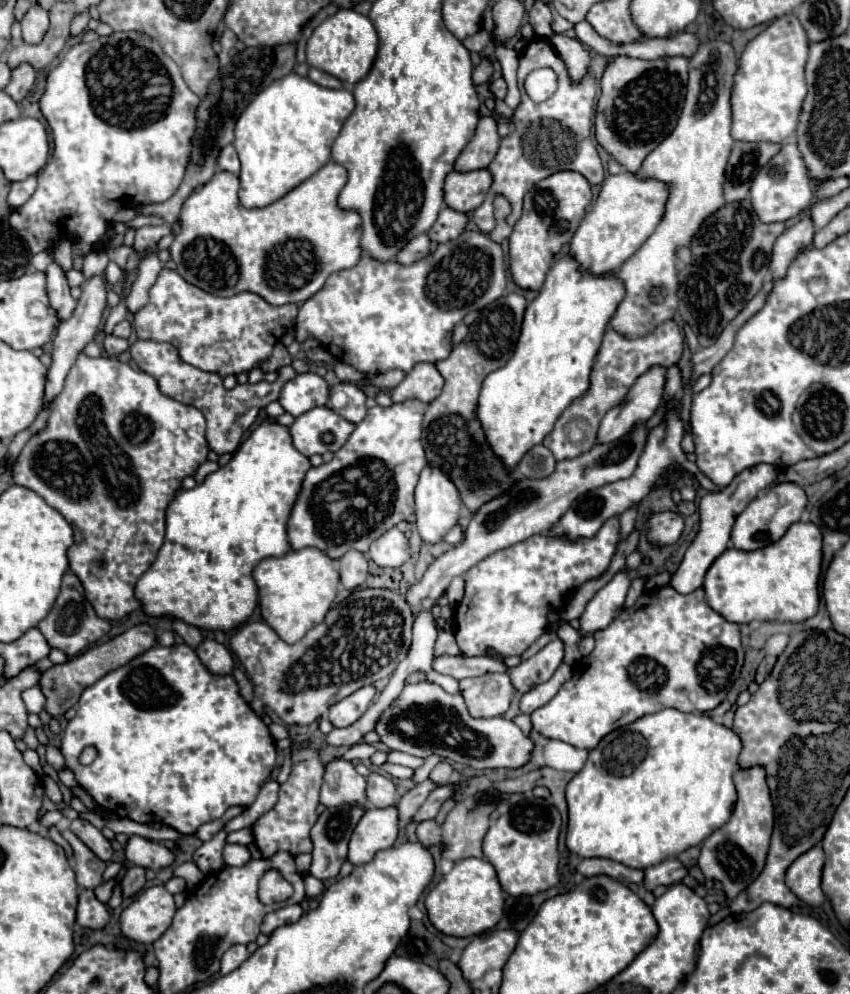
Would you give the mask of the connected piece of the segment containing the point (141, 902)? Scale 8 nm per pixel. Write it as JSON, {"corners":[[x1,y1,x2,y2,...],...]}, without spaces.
{"corners":[[156,884,146,888,122,912,120,928,128,938,136,942,152,944,172,924,174,912,176,912,174,896,166,892,162,884]]}

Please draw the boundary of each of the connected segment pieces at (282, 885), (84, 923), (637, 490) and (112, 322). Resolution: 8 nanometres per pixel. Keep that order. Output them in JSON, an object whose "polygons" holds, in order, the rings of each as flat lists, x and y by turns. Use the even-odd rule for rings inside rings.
{"polygons":[[[270,868,264,872,264,876,260,878,260,890,258,890,258,898,264,904,274,904,274,902,284,902,286,898,292,896,292,888,290,882,284,880,284,876,276,870]],[[84,890,78,896,78,910,76,910,76,922,82,928,104,928,108,922,110,914,108,914,108,906,102,904,92,890]],[[666,416,664,422,658,424,650,432,648,444,646,444,646,448,638,460,638,468,636,468,634,476,630,476,628,480,618,480,614,484,606,484,602,488,594,488,594,490,582,494,578,500,574,500,574,504,568,508,568,512,560,518,560,522,548,534,566,536,570,540,592,538,598,532,598,528,604,524,604,520,608,520,612,516,620,516,626,508,640,502,652,490,652,486,656,484,660,474,670,466,670,460,678,460,678,463,694,476,702,488,708,491,719,491,720,488,704,476,695,463,687,459,687,455,680,448,680,440,682,440,682,420,678,420,678,416]],[[122,296,118,308,114,308,114,310,110,312,108,320,104,322,104,332,106,332,106,334,112,334,112,328,114,328,114,326,124,318,124,314,126,314,126,300,124,300,124,296]]]}

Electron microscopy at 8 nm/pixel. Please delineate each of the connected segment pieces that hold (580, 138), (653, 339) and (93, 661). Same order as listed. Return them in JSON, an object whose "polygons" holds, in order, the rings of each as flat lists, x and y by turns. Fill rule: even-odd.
{"polygons":[[[532,38,520,54,518,88,520,88,522,98,520,98,520,104,514,110,514,116,508,124,510,134,500,140,498,154,494,156,492,164,488,166,488,172,492,174,492,186,486,192,486,200,482,202,482,206,478,206,472,212,476,226,486,234,496,226,496,218,492,212,494,210,492,200,496,194,504,194,510,200,512,214,506,218,506,222,512,226,518,220,518,216,522,214,524,194,534,184,538,184,542,178,546,178,554,172,574,170,574,172,580,172,590,184,602,184,604,182,604,168,602,168,600,156,598,156,596,146,594,146,592,136,590,136,592,114,594,114,594,96,598,90,594,78,586,76,586,80,582,80,582,84,578,84,578,86,570,84,570,80,566,76,566,68,562,64,562,60,558,58,558,54,554,52,554,48,550,48,550,42,544,38],[538,66,552,68,558,76,556,94,552,98,540,102,540,104,532,102,528,98,528,94,524,94,524,80]],[[668,320,668,322,660,324,654,330,654,334,638,338,638,340,626,340,626,338,618,336,614,330,606,330,602,346,600,346,596,362,594,362,594,368,592,368,592,374,590,374,590,388,588,388,588,392,584,396,580,396,578,400,574,400,562,412,562,416,554,424,554,430,544,438,542,444,546,444,546,448,552,450,552,454,556,456,556,460,574,458,574,456,590,450,594,446,592,440,584,440,582,444,568,442,568,438,564,434,564,424,570,422,572,418,584,418,584,420,590,422,592,436,594,436,596,430,598,430,598,424,600,424,602,416,610,408,614,408,626,396,626,392,630,390,630,386,634,384,634,380,640,374,644,374,652,366,652,362,678,362,680,356,682,356,682,350,684,350,684,336,682,336,680,326,674,320]],[[138,624,138,626,134,626,134,628,126,630,126,632,122,632,122,634,114,636,114,638,110,638,108,642,96,644,96,646,92,646,90,650,86,650,84,654,74,656,74,658,70,658,68,662,58,664,58,666,52,666,50,670,42,672,40,690,42,690,42,694,46,696,46,712,48,712,50,716,54,716,54,718,56,718,56,716,62,716,68,708,72,708,72,706,78,702,78,698,80,698,80,694,82,694,84,688,92,686,96,680,100,680,100,678,106,676,108,672,112,672,112,670,124,666,126,662,130,662,132,658,140,656,142,652,146,652,146,650,152,648,154,644,156,644,156,634,154,634,154,630,152,630,148,624]]]}

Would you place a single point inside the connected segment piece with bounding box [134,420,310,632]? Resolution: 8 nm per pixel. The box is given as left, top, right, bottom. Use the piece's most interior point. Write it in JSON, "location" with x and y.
{"location":[216,533]}

